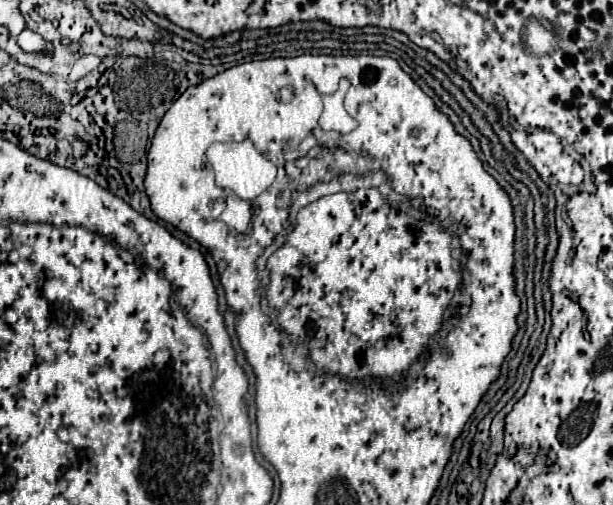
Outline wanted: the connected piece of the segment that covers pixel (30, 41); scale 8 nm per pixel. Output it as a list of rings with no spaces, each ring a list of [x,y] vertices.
[[[29,29],[21,31],[19,45],[21,45],[23,51],[29,51],[29,53],[45,53],[45,49],[47,49],[47,43],[43,41],[43,37],[29,31]]]

